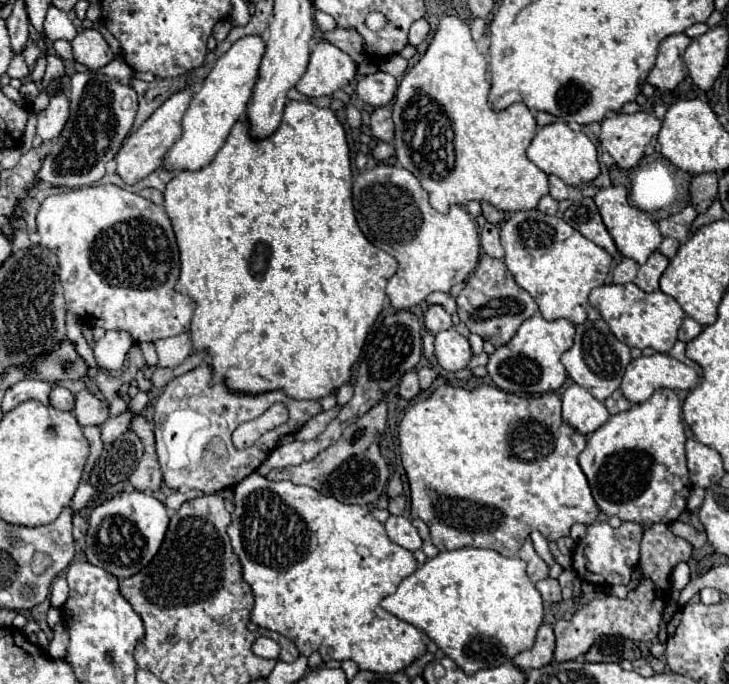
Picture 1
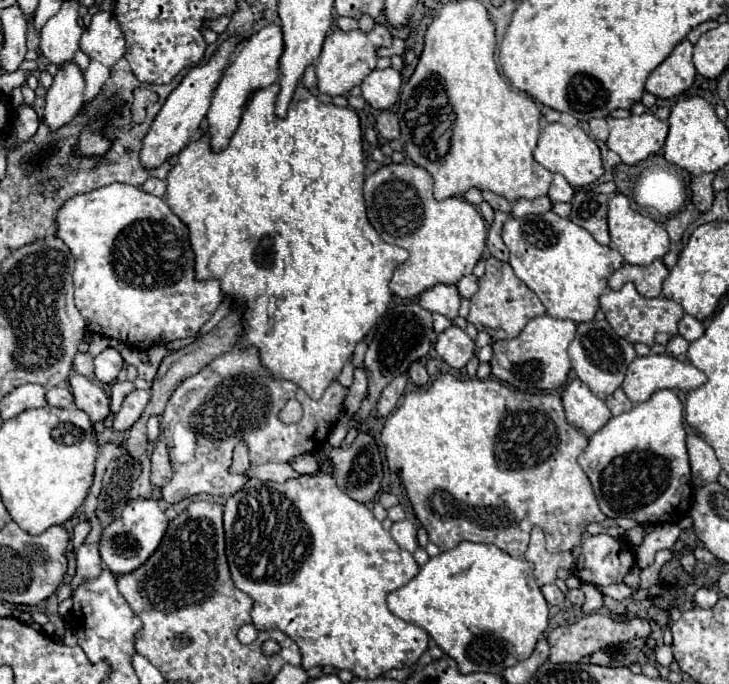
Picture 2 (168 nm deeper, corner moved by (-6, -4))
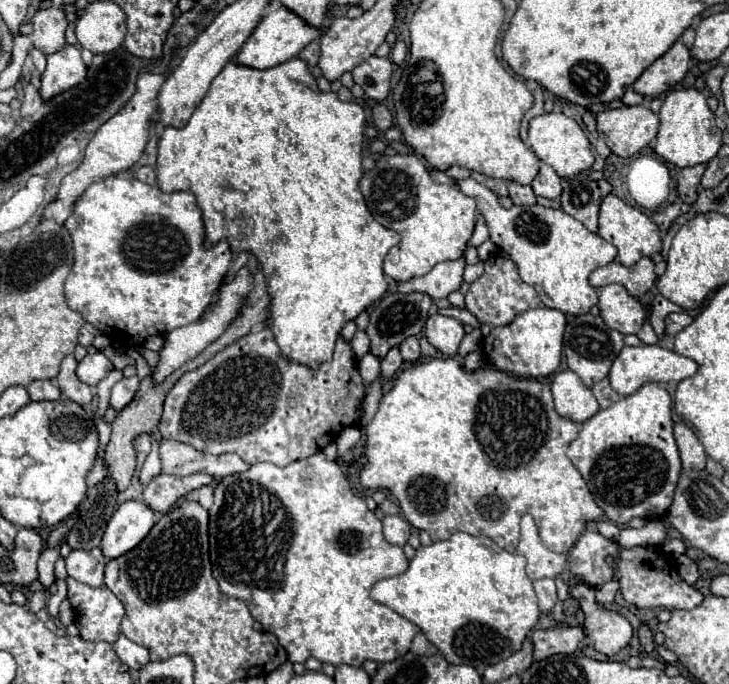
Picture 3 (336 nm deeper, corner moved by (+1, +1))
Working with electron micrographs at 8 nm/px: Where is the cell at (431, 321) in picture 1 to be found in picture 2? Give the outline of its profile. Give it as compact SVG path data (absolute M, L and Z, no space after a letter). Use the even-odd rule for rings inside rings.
M436 284L418 296L418 304L422 308L428 308L430 312L440 312L450 320L458 316L460 302L462 302L462 296L456 284Z

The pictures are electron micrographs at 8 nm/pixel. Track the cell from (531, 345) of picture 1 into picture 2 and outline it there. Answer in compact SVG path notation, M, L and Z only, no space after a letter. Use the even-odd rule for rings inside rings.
M548 314L532 318L524 330L510 340L494 342L494 356L490 360L492 374L516 390L558 390L570 372L568 344L574 340L576 322L558 320Z

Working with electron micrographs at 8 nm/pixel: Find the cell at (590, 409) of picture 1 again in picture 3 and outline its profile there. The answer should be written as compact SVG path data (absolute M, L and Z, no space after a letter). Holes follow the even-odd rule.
M569 369L557 373L551 391L555 411L573 423L585 423L585 419L591 419L599 411L599 403L593 391L585 387L581 379Z

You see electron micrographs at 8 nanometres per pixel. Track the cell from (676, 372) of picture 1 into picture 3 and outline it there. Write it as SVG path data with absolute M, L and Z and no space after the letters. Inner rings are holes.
M637 345L637 347L623 347L619 357L615 359L609 371L609 383L619 395L633 395L645 383L669 383L669 381L683 381L697 373L697 363L689 357L683 357L675 351L663 349L661 345Z

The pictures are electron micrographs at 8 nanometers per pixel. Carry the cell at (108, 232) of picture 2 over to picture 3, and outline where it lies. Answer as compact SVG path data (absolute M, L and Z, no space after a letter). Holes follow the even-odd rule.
M111 175L91 183L75 201L65 229L75 249L75 263L65 281L67 305L121 347L143 345L151 335L199 321L233 261L227 241L219 241L213 249L203 249L201 211L191 193L163 193L159 187L141 183L135 177Z

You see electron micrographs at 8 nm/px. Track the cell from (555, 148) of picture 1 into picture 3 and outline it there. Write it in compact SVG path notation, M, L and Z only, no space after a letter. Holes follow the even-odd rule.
M545 113L529 123L529 139L527 139L531 151L547 165L551 165L557 175L561 177L573 177L583 171L587 171L593 165L593 153L591 143L585 137L583 129L567 115L563 113Z

